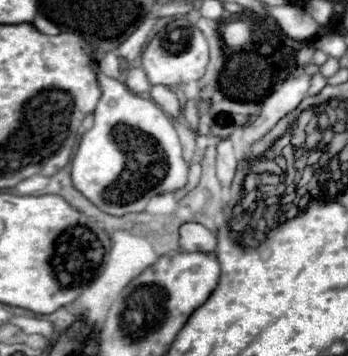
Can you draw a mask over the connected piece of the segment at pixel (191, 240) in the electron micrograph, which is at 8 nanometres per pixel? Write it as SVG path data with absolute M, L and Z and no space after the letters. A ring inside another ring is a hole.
M183 223L179 227L181 251L215 251L215 235L199 223Z

